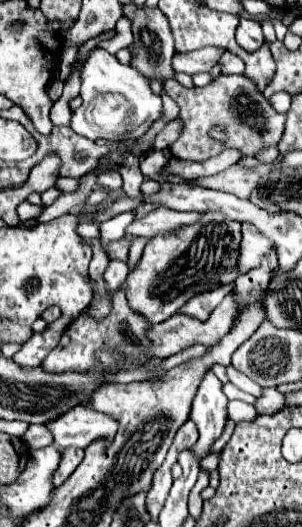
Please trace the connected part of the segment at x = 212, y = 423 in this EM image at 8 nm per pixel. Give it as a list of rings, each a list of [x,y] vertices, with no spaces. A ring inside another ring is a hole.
[[[207,371],[191,407],[191,421],[197,423],[199,441],[193,445],[199,459],[203,459],[211,443],[221,435],[227,421],[227,397],[221,391],[221,381]]]

